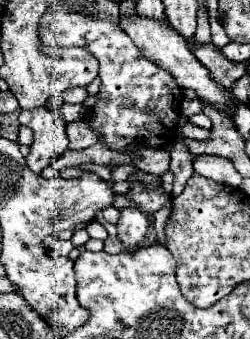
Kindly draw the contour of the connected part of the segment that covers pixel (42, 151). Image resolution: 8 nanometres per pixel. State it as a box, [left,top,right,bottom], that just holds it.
[18,107,68,175]

